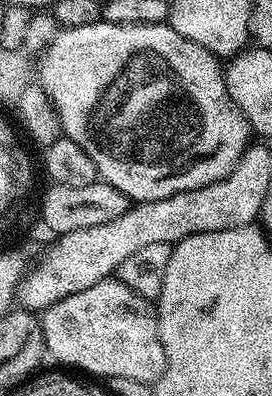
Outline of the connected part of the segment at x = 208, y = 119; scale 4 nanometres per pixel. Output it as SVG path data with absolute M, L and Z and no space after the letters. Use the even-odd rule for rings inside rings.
M100 22L89 26L64 28L60 31L59 37L47 47L46 52L42 53L39 62L37 80L47 89L47 93L51 95L51 100L55 103L55 112L59 115L62 135L77 142L93 158L99 171L99 180L121 190L121 194L125 194L128 201L153 202L161 198L169 198L173 194L181 194L185 190L197 190L201 186L209 186L229 175L239 165L239 159L249 147L253 131L229 94L225 68L220 57L205 50L205 46L197 46L197 42L189 42L189 38L177 34L177 30L173 30L170 23L108 24Z

